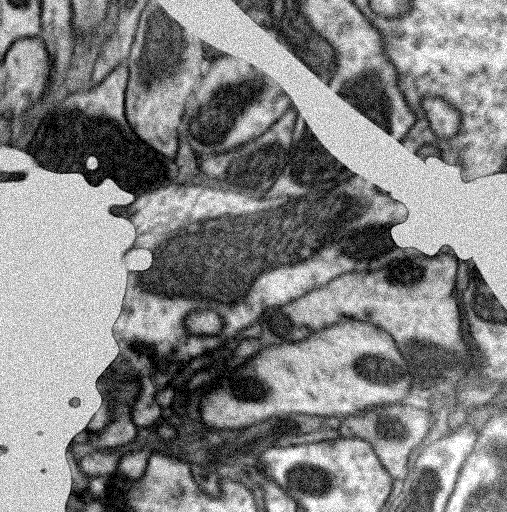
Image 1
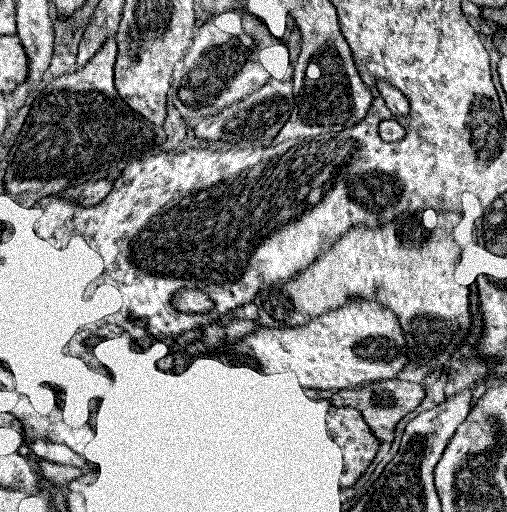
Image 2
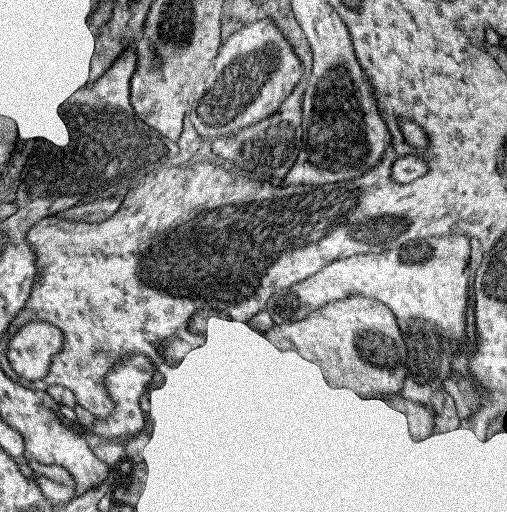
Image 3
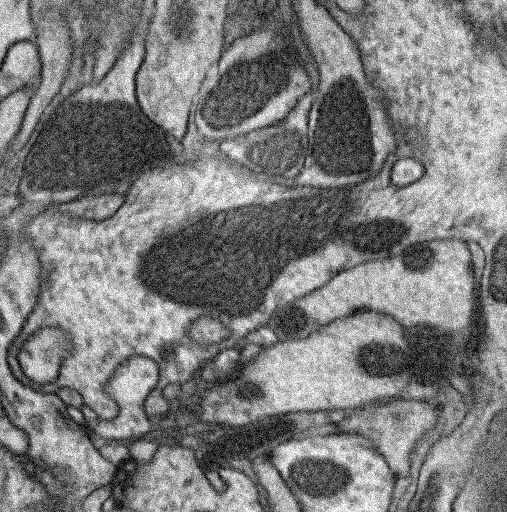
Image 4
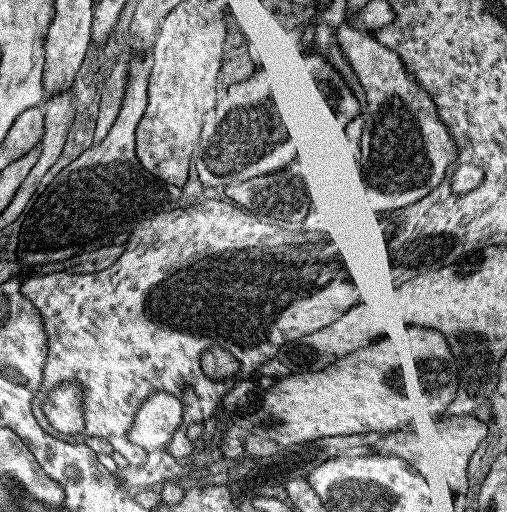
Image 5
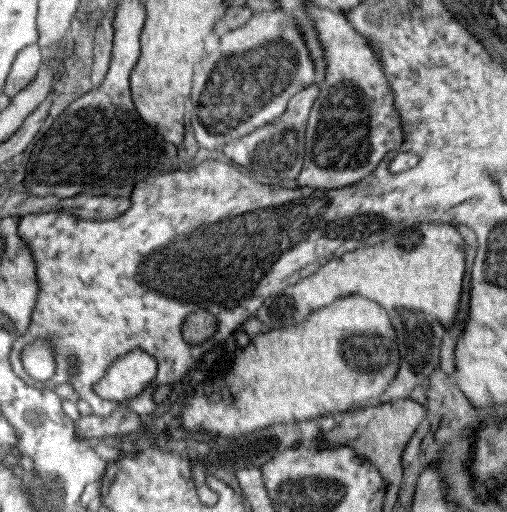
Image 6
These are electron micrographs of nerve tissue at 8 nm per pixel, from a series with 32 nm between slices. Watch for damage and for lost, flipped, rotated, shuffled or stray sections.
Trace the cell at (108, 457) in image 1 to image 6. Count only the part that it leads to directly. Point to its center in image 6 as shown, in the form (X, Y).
(107, 454)

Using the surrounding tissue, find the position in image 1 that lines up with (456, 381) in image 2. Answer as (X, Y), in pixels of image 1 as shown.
(458, 408)

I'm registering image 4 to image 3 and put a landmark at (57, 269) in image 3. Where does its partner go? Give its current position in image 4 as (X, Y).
(65, 268)

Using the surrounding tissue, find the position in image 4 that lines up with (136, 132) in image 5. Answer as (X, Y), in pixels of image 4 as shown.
(135, 78)

